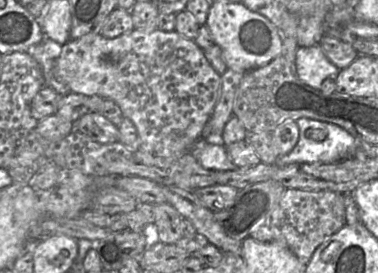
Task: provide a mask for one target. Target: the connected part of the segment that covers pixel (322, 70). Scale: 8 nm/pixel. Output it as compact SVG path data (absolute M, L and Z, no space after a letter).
M318 45L300 47L295 58L296 75L306 85L319 89L321 83L340 71L324 55Z

